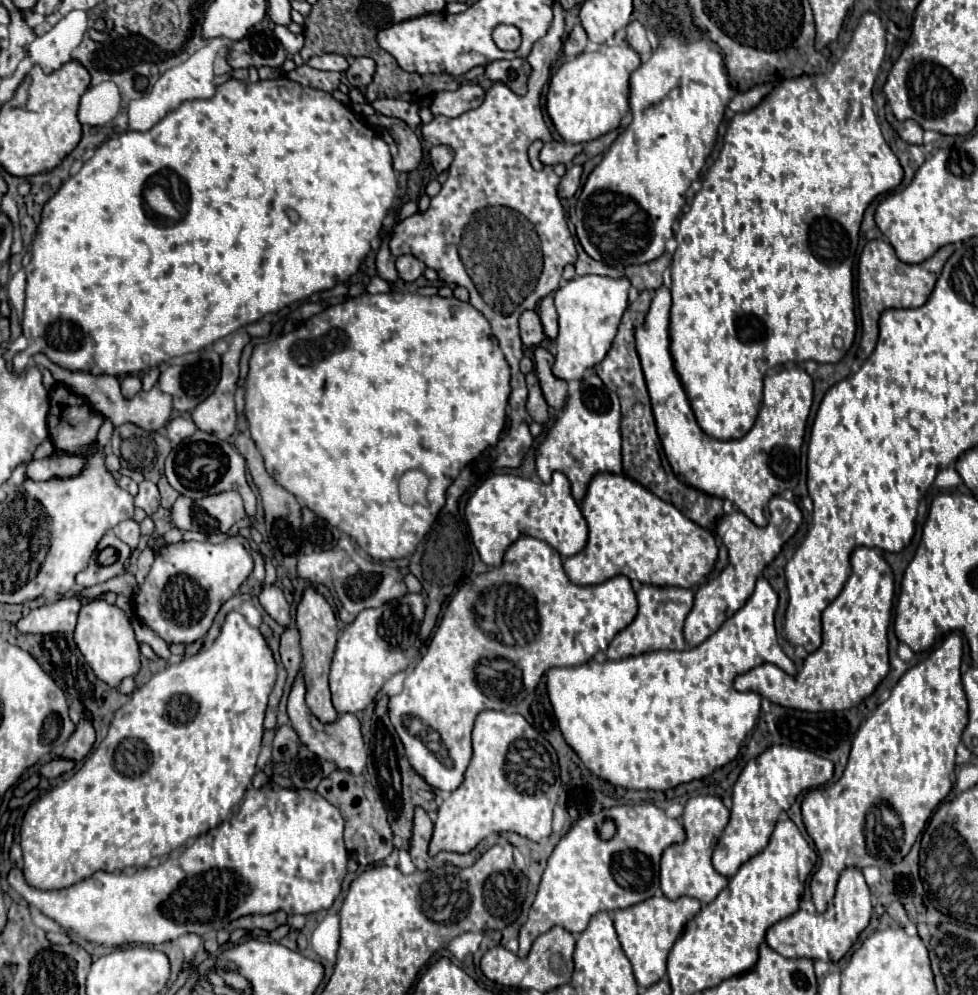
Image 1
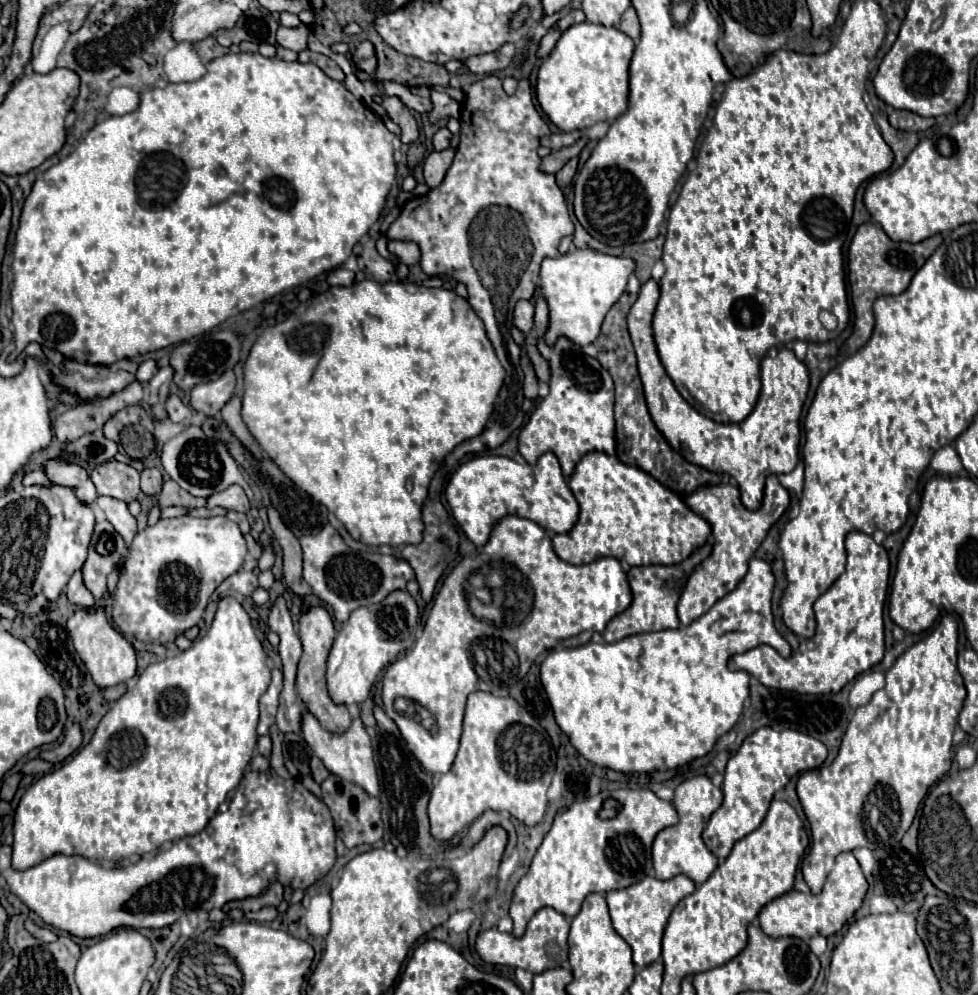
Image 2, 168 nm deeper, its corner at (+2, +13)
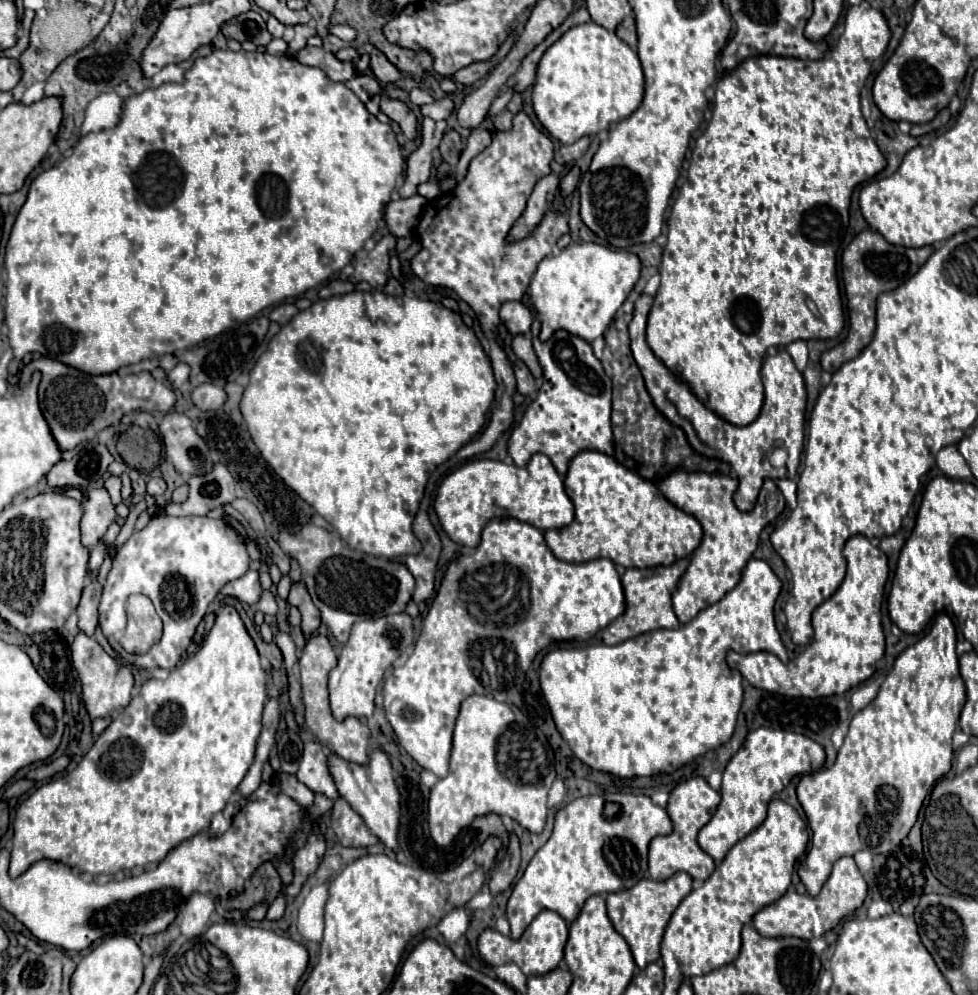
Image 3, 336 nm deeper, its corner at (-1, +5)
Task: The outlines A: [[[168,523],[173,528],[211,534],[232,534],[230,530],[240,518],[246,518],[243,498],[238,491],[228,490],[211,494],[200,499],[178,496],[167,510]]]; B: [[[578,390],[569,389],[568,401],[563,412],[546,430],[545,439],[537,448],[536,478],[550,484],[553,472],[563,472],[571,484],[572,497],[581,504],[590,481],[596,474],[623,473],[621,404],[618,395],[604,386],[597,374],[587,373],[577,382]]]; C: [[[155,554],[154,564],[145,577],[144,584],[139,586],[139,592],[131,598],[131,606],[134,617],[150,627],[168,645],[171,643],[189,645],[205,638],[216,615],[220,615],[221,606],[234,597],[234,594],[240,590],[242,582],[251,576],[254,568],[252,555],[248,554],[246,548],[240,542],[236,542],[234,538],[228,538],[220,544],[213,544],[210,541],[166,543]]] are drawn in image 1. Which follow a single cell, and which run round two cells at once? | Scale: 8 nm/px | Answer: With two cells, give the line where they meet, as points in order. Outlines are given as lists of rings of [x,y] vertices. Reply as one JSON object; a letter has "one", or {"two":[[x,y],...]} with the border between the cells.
{"A":"one","B":"one","C":"one"}

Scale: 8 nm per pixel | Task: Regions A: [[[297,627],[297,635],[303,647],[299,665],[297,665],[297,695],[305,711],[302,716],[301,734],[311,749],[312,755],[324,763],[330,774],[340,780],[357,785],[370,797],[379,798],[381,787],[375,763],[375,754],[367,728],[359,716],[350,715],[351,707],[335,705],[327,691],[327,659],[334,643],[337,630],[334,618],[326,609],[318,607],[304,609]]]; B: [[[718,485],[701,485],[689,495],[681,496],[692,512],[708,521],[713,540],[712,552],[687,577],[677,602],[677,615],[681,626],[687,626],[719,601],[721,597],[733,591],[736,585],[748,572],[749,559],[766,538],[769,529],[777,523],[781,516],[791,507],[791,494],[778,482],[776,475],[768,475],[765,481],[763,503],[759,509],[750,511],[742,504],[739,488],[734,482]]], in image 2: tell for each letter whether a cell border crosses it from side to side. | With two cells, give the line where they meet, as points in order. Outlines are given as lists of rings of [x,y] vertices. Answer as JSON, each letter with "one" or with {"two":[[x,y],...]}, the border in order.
{"A":{"two":[[305,710],[328,731],[334,733],[344,732],[354,716]]},"B":"one"}

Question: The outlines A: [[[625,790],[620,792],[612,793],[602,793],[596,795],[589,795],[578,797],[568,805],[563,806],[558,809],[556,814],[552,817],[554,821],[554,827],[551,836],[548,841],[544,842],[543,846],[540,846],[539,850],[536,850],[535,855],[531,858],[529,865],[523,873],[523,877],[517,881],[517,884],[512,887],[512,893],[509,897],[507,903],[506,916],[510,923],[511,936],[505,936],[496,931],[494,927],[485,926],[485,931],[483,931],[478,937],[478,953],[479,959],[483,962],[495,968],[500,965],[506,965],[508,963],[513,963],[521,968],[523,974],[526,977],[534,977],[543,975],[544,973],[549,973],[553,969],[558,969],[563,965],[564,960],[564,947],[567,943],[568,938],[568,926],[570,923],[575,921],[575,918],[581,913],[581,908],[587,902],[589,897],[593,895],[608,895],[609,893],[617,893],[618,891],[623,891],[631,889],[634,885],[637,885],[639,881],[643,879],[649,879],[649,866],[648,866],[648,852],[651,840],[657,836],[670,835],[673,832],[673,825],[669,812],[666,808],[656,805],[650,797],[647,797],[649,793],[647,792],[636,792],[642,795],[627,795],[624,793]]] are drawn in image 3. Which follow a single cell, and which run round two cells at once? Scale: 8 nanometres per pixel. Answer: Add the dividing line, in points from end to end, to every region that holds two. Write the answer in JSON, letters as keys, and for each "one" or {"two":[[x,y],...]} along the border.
{"A":{"two":[[568,924],[554,910],[546,909],[524,929],[518,939],[509,936]]}}

